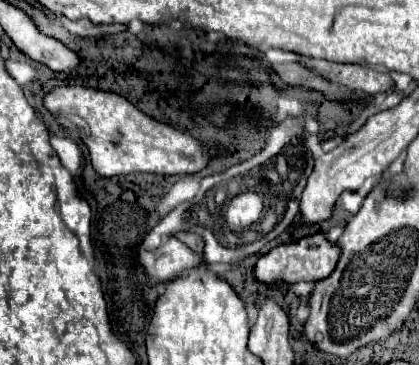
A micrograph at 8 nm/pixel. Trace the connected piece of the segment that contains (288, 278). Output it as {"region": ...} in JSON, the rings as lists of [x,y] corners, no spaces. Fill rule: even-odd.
{"region":[[[320,232],[312,236],[304,236],[300,240],[280,244],[272,248],[268,254],[260,256],[254,266],[254,278],[262,284],[298,284],[298,282],[318,282],[330,274],[336,266],[336,246],[328,242]]]}

